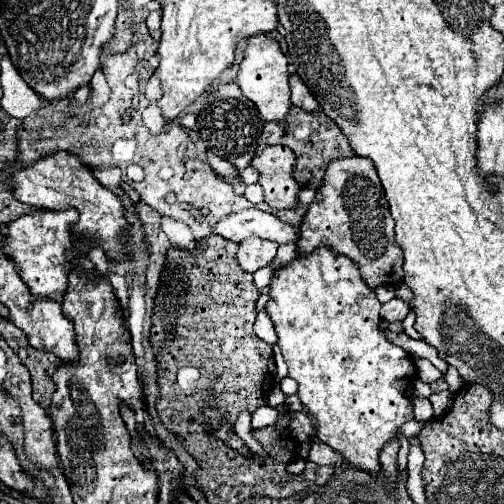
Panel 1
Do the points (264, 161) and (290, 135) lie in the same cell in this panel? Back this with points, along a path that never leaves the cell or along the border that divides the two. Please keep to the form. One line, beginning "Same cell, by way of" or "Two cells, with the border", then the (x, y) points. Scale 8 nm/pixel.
Two cells, with the border (257, 152), (276, 145), (292, 149), (293, 154), (296, 156), (296, 164), (292, 175), (301, 188)

